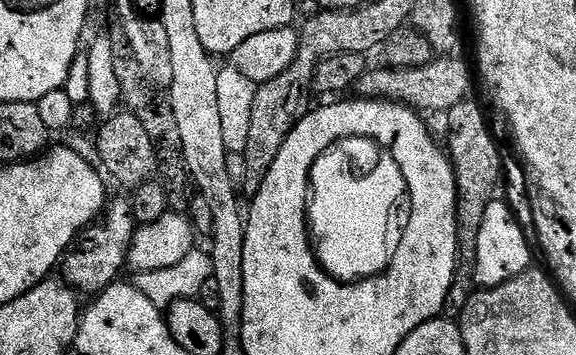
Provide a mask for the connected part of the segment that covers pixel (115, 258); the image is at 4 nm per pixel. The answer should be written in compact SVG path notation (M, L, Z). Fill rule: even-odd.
M129 199L109 201L104 215L88 228L70 245L60 264L60 276L71 288L79 293L97 294L108 285L115 283L127 267L126 255L134 237L134 206Z

